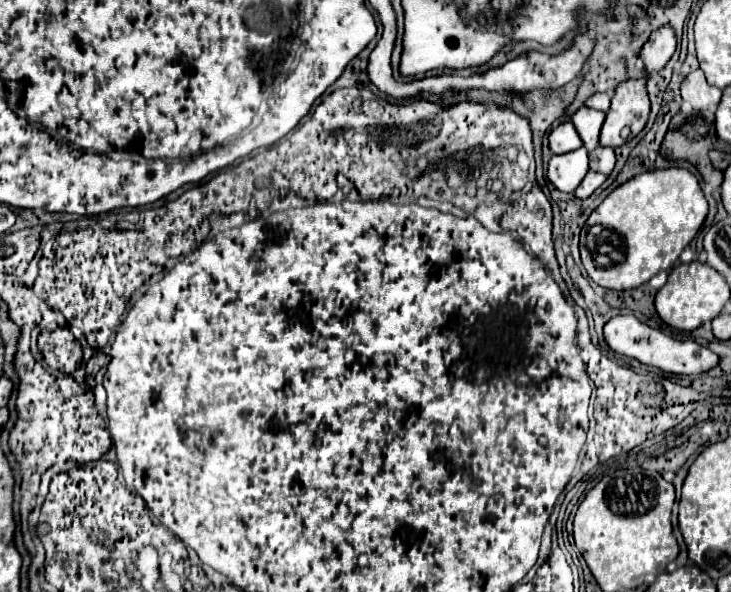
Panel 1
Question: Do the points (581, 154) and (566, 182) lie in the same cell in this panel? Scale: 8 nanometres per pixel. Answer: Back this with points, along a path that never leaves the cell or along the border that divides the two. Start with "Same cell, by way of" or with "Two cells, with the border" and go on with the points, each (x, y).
Same cell, by way of (571, 168)

